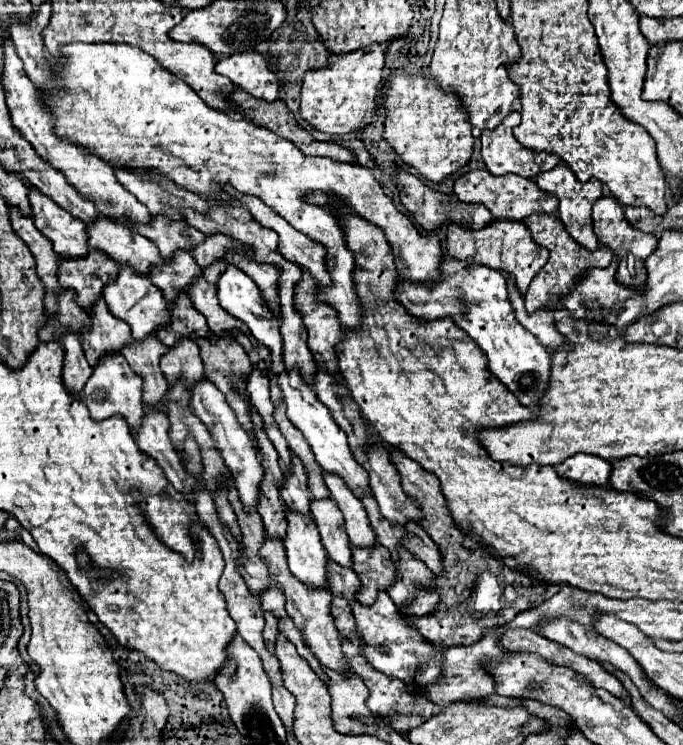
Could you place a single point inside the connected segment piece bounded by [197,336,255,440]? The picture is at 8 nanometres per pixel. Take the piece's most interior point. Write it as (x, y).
(226, 364)

